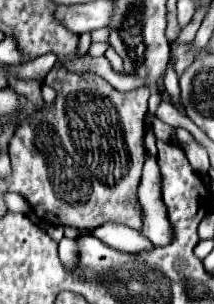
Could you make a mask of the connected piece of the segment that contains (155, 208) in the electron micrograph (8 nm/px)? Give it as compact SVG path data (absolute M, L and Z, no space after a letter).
M147 156L139 184L139 202L143 208L143 228L139 230L155 246L165 246L173 238L167 210L161 200L161 172L157 160Z

